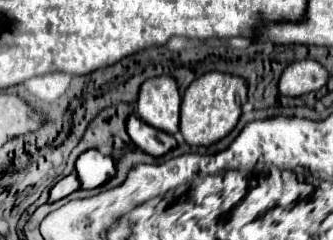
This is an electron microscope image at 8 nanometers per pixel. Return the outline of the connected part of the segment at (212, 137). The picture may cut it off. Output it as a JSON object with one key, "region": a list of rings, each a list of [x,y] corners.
{"region":[[[209,71],[197,77],[183,93],[181,101],[181,133],[183,139],[197,147],[197,145],[211,145],[223,139],[239,121],[241,107],[247,101],[247,81],[239,75]]]}

